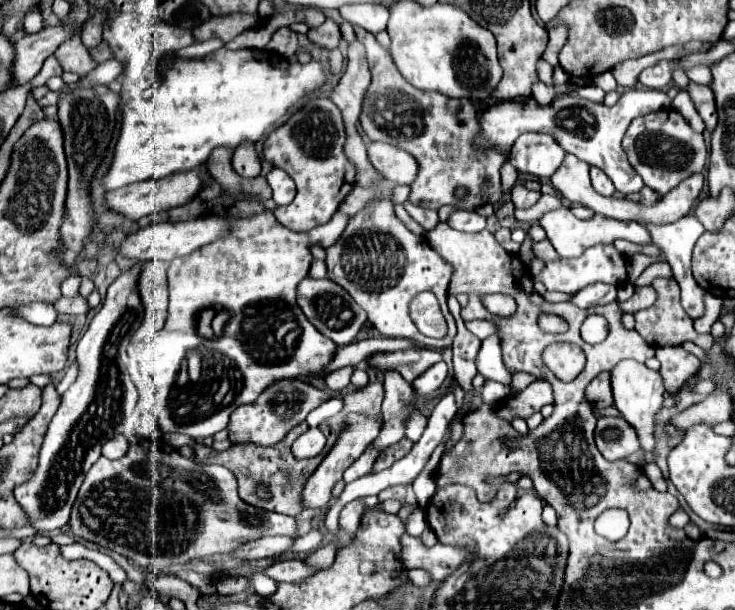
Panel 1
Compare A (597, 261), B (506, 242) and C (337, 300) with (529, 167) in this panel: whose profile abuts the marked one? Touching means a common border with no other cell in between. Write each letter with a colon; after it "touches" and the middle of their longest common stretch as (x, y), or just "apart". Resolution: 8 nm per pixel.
A: apart
B: apart
C: apart

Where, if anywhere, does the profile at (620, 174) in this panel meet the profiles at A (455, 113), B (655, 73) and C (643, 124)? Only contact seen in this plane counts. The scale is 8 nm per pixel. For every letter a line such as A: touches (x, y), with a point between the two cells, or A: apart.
A: touches (487, 146)
B: touches (654, 88)
C: touches (624, 134)

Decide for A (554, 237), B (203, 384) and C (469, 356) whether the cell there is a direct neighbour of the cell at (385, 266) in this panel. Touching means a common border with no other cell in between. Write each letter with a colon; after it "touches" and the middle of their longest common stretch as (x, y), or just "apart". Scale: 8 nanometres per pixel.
A: apart
B: touches (339, 235)
C: touches (453, 318)

